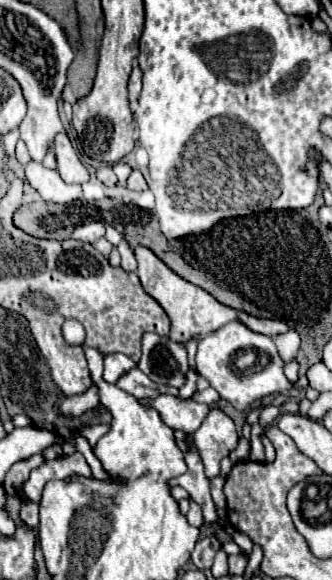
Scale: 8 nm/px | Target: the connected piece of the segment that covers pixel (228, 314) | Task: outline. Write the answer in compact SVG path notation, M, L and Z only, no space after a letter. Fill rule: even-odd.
M137 246L135 248L135 258L139 262L139 270L137 270L137 276L145 288L145 292L159 302L159 306L167 312L169 320L171 320L171 332L169 332L169 338L173 342L187 342L191 336L207 336L211 330L217 330L219 326L239 318L243 324L251 326L251 330L255 332L261 332L261 334L267 334L267 336L277 336L281 332L287 332L287 324L283 320L269 320L269 318L257 318L257 316L251 316L247 312L241 312L241 310L235 310L235 308L229 308L221 302L217 302L209 292L205 292L203 288L183 280L181 276L177 276L173 270L169 270L151 250L147 250L145 246Z

